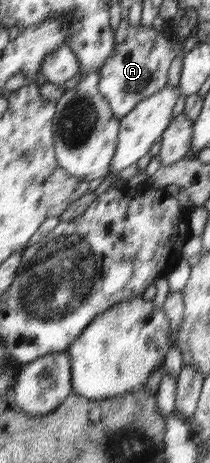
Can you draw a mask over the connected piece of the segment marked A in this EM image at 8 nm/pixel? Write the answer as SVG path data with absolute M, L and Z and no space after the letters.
M127 19L119 23L119 28L114 32L114 42L115 55L107 59L98 70L98 90L103 100L109 104L114 118L121 120L136 108L141 100L165 88L169 66L181 50L181 43L173 43L160 32L151 27L145 28L142 24L133 27Z

